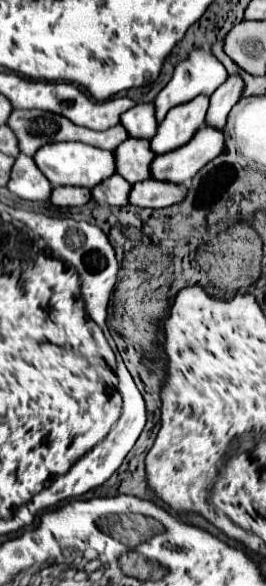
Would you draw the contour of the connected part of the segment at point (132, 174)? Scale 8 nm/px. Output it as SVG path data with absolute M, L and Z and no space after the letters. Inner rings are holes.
M127 139L115 151L115 173L119 173L125 181L137 183L149 177L149 163L155 153L149 149L149 141L145 139Z

